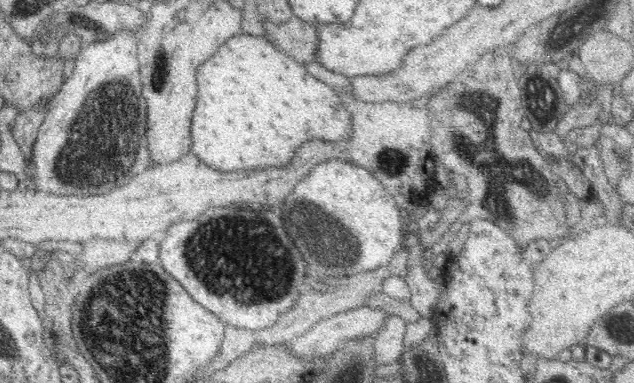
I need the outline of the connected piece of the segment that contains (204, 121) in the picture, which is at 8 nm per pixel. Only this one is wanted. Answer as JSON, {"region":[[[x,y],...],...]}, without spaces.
{"region":[[[238,35],[228,39],[214,55],[224,59],[210,59],[198,67],[198,103],[191,121],[192,153],[206,165],[218,171],[240,171],[278,167],[290,163],[294,151],[310,139],[342,141],[350,135],[350,115],[332,87],[314,79],[302,63],[290,59],[264,37]]]}

